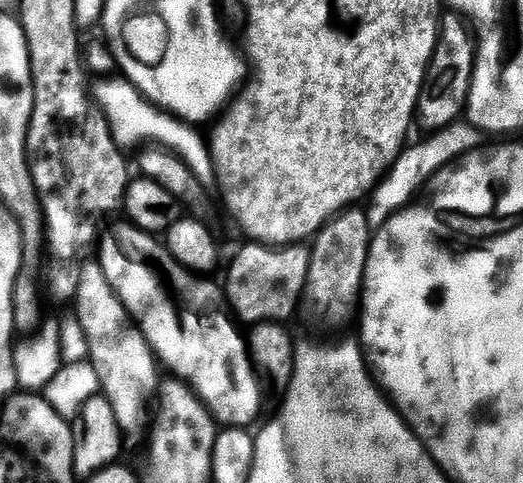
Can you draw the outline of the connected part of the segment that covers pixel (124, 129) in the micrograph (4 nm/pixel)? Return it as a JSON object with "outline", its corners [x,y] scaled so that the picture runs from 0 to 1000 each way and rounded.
{"outline":[[[201,166],[180,176],[180,209],[193,224],[207,246],[208,267],[226,300],[233,306],[272,298],[298,298],[333,311],[333,317],[350,331],[373,369],[396,393],[405,391],[415,379],[415,364],[409,360],[405,317],[398,300],[384,290],[363,259],[337,246],[325,236],[310,232],[298,217],[289,215],[264,190],[254,174],[241,166],[208,170]]]}

